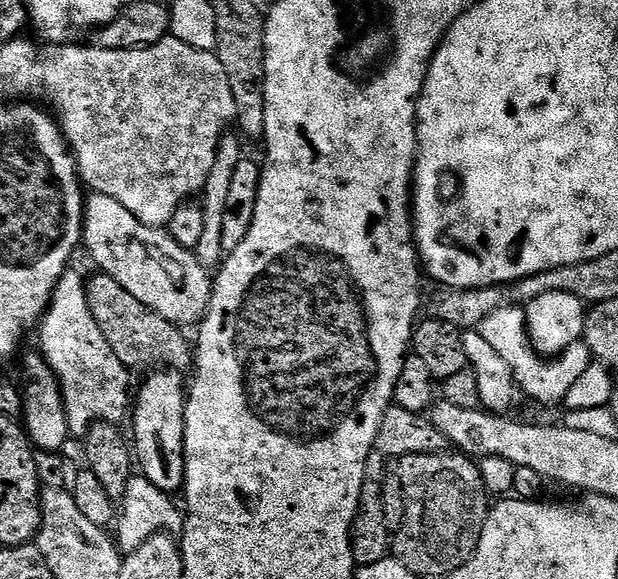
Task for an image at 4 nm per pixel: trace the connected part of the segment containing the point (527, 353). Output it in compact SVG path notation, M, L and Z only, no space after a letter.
M518 306L504 307L490 314L490 317L480 324L478 334L505 357L512 368L517 387L544 406L561 405L567 391L582 378L582 374L594 360L591 347L582 340L577 341L557 358L542 357L528 334L527 311Z

